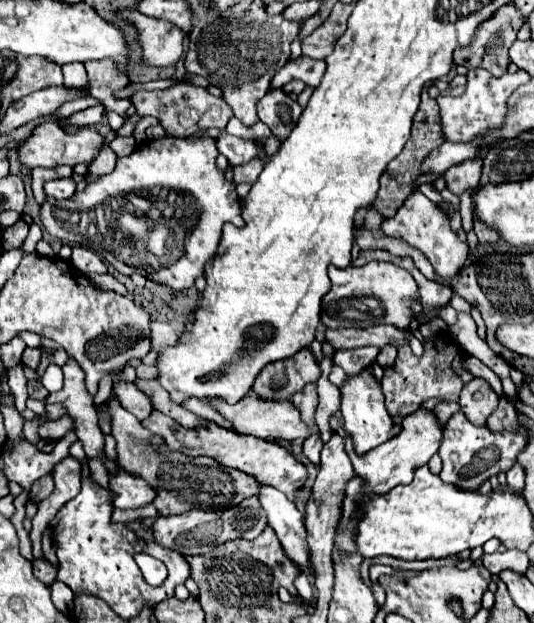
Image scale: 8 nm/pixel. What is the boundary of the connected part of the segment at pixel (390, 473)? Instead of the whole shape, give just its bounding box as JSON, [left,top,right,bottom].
[341,407,443,493]

